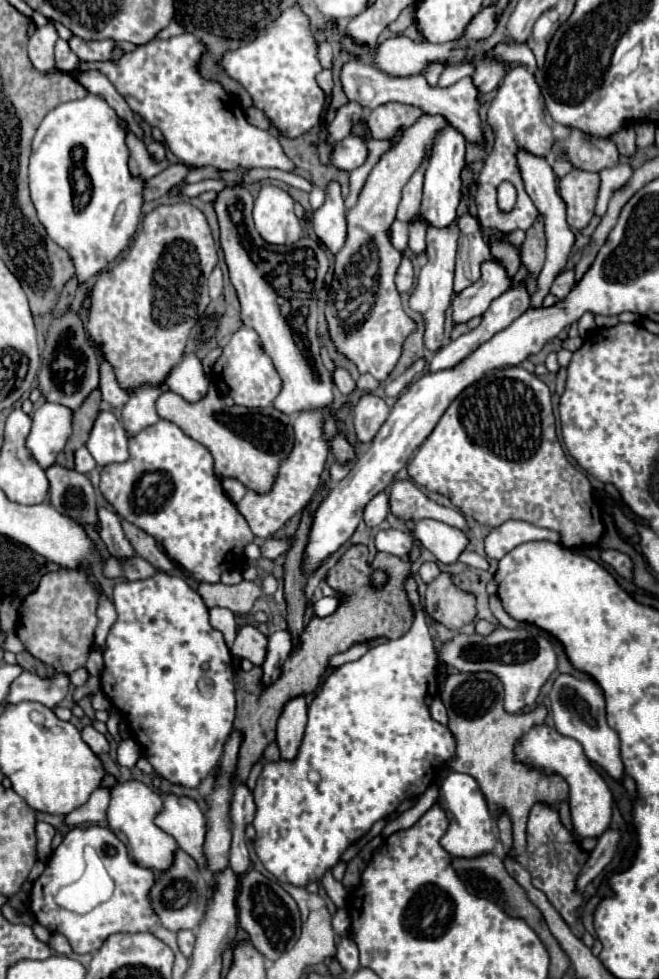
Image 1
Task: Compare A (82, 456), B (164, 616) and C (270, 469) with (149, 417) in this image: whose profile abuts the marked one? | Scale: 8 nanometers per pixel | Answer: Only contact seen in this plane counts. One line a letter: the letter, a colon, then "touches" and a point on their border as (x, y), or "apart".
A: apart
B: apart
C: touches (155, 405)

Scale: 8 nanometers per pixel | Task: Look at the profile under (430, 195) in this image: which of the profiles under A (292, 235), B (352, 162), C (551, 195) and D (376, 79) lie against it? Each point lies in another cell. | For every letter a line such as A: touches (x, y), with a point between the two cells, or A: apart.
A: apart
B: apart
C: apart
D: touches (458, 130)

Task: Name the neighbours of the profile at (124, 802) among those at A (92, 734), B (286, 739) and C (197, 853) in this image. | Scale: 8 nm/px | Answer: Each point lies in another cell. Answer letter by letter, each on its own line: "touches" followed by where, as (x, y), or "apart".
A: apart
B: apart
C: touches (161, 828)

